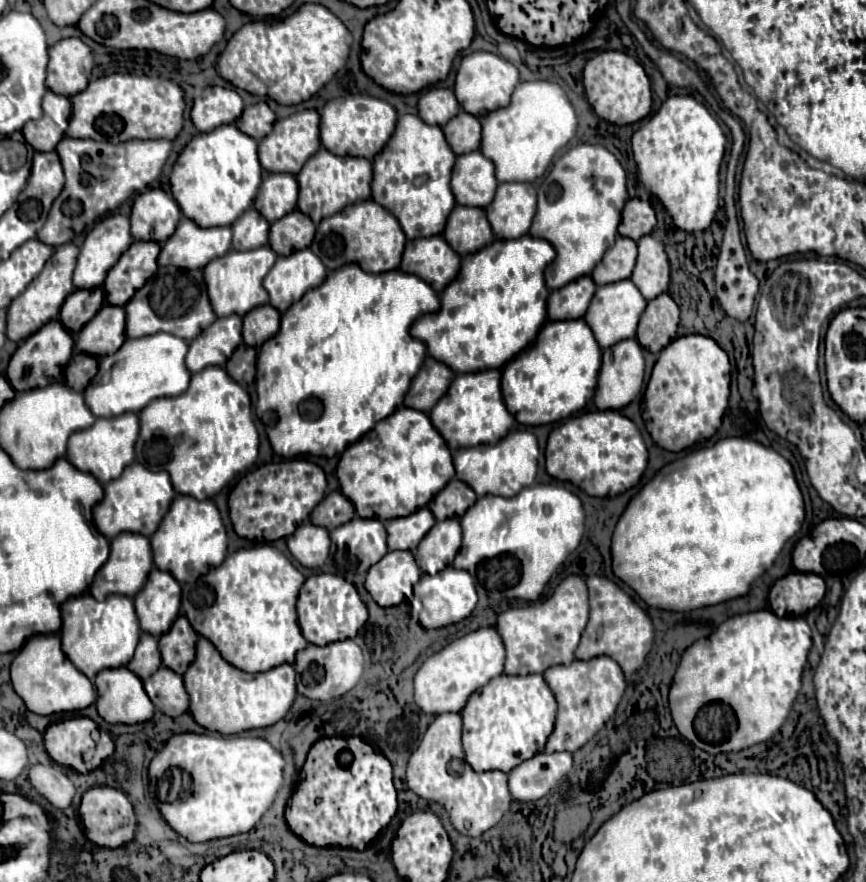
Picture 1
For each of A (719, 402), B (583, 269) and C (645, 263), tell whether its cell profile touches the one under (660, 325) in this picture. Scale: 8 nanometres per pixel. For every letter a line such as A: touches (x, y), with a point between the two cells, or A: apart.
A: touches (668, 344)
B: apart
C: touches (657, 295)

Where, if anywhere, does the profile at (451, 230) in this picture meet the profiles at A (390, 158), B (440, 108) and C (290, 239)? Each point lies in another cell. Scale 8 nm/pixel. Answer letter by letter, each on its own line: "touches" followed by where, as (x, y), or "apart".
A: touches (447, 219)
B: apart
C: apart

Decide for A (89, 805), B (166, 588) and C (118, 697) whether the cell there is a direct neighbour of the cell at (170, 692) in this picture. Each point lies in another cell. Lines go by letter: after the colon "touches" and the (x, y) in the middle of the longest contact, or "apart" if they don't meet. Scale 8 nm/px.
A: apart
B: apart
C: touches (147, 696)

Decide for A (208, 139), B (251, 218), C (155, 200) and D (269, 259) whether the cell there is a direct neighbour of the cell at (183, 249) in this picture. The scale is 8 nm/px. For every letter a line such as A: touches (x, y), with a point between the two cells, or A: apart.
A: touches (204, 227)
B: touches (231, 237)
C: touches (174, 231)
D: touches (217, 257)

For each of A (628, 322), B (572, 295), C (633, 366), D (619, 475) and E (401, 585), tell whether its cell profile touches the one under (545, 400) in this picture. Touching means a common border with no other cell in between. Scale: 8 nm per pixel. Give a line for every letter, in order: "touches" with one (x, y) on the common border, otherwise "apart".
A: touches (592, 332)
B: touches (564, 319)
C: touches (597, 375)
D: touches (571, 415)
E: apart

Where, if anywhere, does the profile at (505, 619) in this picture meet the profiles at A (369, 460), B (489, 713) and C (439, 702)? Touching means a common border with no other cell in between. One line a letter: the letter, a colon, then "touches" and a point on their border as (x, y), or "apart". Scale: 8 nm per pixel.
A: apart
B: touches (523, 674)
C: touches (503, 646)

